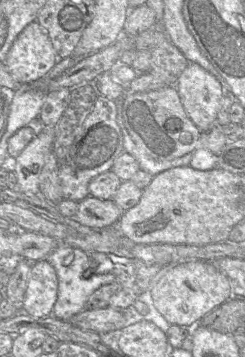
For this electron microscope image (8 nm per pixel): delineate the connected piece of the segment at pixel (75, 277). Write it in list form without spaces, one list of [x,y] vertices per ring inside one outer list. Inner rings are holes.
[[[60,245],[45,259],[54,267],[58,279],[57,299],[52,315],[63,321],[68,321],[73,315],[81,312],[85,308],[89,296],[95,290],[116,281],[115,276],[111,273],[91,274],[85,277],[85,271],[91,267],[91,260],[89,255],[79,248]]]

